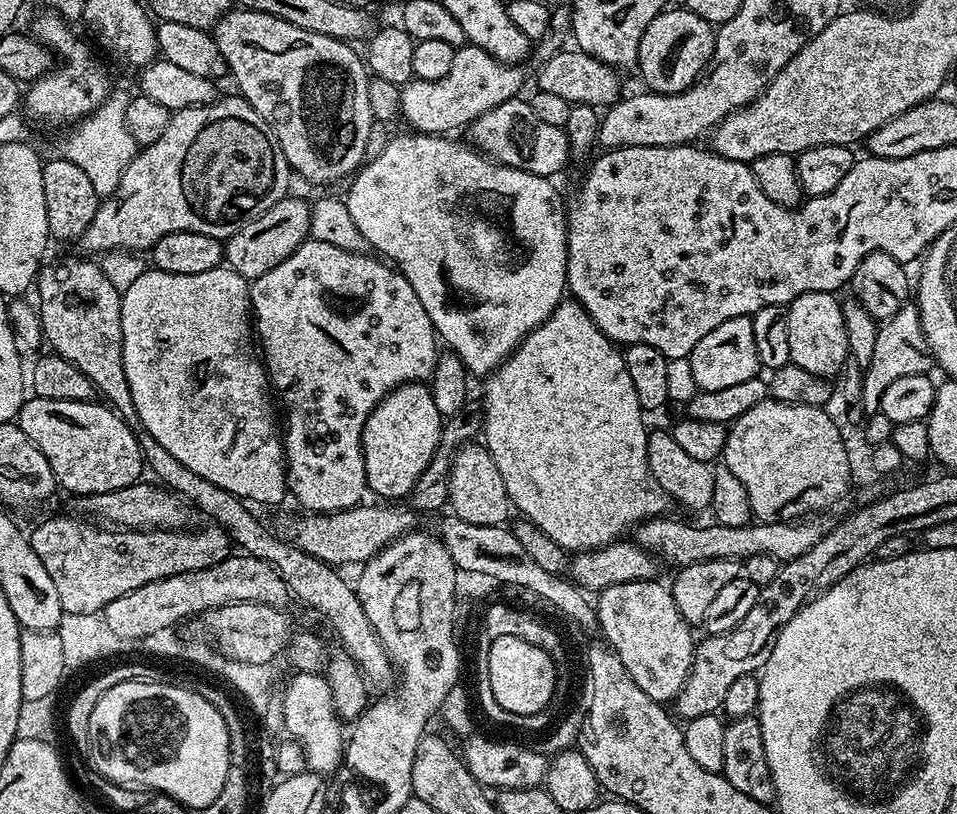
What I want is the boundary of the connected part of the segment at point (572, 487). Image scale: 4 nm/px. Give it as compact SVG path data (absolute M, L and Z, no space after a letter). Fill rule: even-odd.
M565 298L547 318L531 334L511 352L503 364L489 372L484 384L483 429L482 440L489 454L494 458L498 471L502 474L502 482L506 482L508 499L521 512L525 521L533 523L538 530L553 539L568 554L589 552L591 548L602 548L619 541L624 531L631 529L642 520L654 516L654 506L660 505L658 494L652 488L655 479L650 474L650 466L646 458L646 442L649 425L644 425L646 413L638 402L638 393L634 390L634 382L630 382L630 373L626 371L624 353L613 341L608 339L602 330L586 314L582 305L571 298Z

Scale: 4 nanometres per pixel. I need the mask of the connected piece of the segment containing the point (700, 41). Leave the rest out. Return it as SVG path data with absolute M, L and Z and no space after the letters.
M685 6L669 7L659 12L646 26L642 42L638 42L636 68L644 79L643 87L662 94L678 94L688 89L704 73L712 61L717 29Z

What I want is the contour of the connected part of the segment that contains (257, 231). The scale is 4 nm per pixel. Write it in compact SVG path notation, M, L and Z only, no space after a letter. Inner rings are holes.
M295 194L285 196L274 206L270 206L266 214L246 222L242 230L228 237L224 244L227 267L234 269L249 282L258 280L262 274L274 270L274 266L286 262L286 258L290 258L290 254L294 254L294 250L298 250L298 246L302 246L305 240L309 239L311 212L308 200L299 200Z

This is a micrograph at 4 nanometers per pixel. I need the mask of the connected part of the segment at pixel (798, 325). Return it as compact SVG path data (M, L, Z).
M811 292L794 298L786 308L790 326L790 361L817 378L832 378L850 356L842 304L836 299L830 292Z

